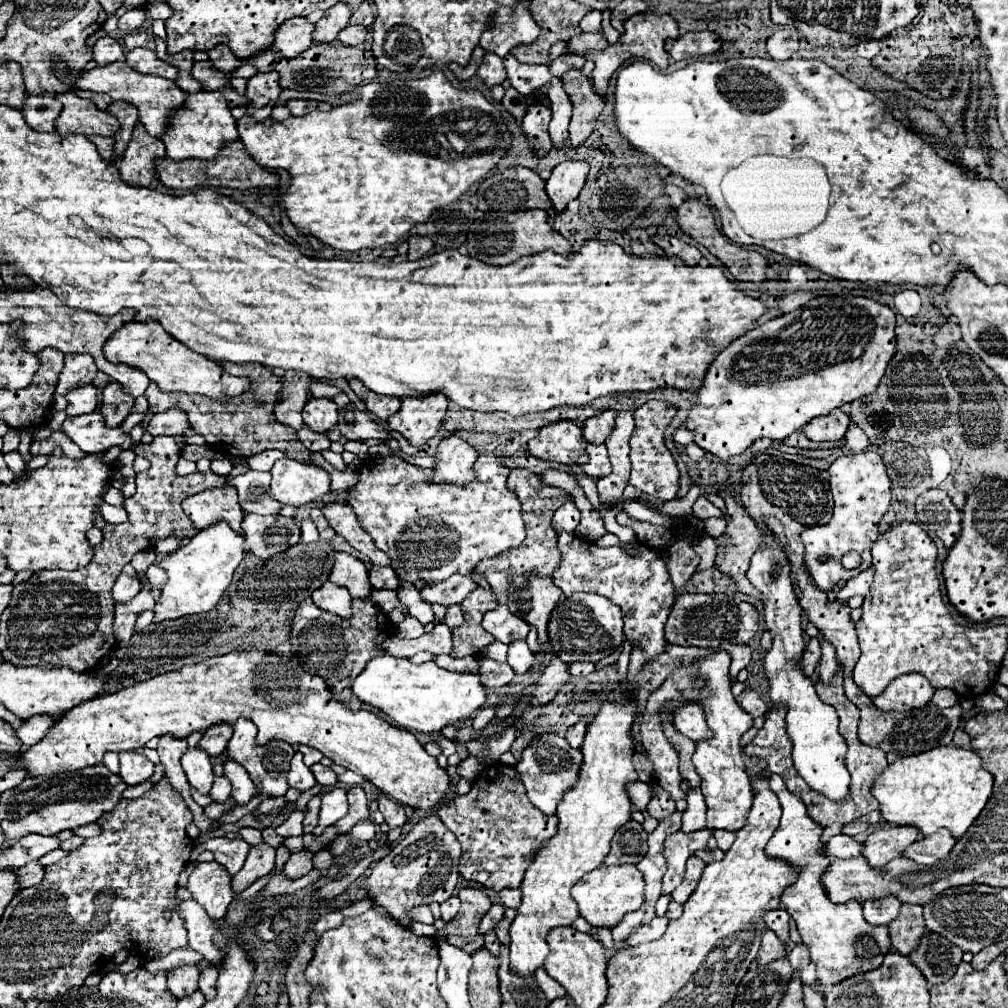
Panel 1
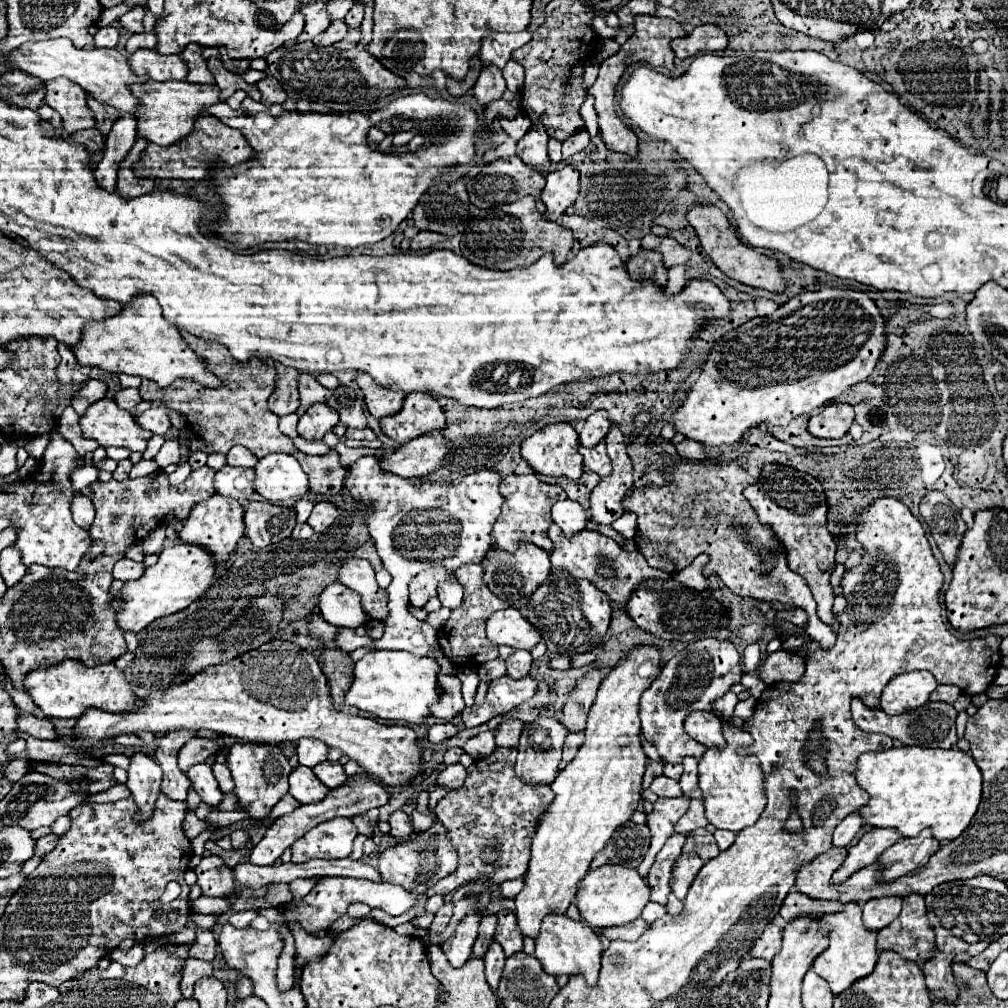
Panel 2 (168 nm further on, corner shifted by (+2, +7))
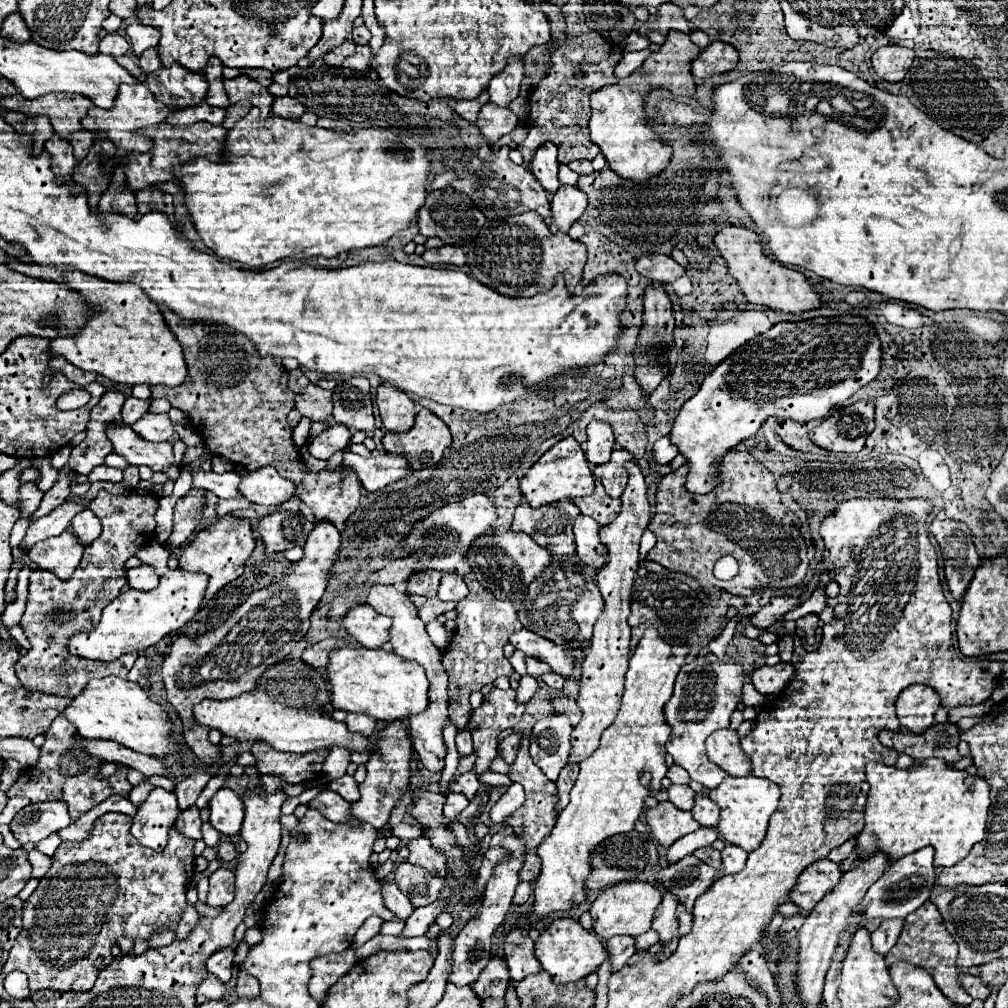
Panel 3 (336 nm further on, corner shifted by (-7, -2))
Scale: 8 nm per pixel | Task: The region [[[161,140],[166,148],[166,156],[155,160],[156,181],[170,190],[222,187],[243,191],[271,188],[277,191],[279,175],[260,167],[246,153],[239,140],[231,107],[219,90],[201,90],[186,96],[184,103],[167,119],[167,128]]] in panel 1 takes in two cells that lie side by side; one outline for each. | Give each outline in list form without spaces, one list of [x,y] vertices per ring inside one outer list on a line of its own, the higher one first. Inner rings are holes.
[[[201,90],[186,96],[184,103],[167,119],[167,128],[161,136],[166,148],[166,156],[174,161],[212,160],[213,157],[218,156],[223,145],[235,139],[239,139],[236,120],[232,117],[231,107],[219,90]]]
[[[239,139],[223,145],[218,156],[212,160],[189,159],[174,161],[170,157],[164,156],[155,160],[155,170],[157,172],[156,181],[170,190],[195,190],[197,188],[231,188],[243,191],[257,191],[263,188],[271,188],[277,191],[279,186],[279,175],[273,170],[260,167],[248,153]]]

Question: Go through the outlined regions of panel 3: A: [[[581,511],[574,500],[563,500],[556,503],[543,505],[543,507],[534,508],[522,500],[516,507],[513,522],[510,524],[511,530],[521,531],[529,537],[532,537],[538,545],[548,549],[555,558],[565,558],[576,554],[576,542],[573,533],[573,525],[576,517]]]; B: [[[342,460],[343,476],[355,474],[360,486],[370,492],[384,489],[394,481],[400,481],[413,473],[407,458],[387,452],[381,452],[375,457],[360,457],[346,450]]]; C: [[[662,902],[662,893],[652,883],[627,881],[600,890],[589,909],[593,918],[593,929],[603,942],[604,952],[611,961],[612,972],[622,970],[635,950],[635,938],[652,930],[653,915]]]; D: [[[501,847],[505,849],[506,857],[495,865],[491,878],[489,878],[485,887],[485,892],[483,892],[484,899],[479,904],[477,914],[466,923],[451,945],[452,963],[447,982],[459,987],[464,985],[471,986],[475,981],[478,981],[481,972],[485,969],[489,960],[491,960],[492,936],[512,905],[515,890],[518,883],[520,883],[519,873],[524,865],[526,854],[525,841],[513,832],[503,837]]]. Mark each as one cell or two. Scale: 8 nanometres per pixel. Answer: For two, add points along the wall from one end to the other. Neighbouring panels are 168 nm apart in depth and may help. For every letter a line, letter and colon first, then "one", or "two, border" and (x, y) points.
A: one
B: one
C: two, border (634, 938), (628, 935), (616, 935), (607, 938), (603, 942)
D: one

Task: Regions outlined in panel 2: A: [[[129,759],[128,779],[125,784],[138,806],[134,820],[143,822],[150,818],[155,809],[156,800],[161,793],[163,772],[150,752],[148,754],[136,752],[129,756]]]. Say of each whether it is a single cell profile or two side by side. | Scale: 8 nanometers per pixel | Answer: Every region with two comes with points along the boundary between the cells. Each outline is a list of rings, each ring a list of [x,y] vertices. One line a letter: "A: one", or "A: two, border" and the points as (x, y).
A: one

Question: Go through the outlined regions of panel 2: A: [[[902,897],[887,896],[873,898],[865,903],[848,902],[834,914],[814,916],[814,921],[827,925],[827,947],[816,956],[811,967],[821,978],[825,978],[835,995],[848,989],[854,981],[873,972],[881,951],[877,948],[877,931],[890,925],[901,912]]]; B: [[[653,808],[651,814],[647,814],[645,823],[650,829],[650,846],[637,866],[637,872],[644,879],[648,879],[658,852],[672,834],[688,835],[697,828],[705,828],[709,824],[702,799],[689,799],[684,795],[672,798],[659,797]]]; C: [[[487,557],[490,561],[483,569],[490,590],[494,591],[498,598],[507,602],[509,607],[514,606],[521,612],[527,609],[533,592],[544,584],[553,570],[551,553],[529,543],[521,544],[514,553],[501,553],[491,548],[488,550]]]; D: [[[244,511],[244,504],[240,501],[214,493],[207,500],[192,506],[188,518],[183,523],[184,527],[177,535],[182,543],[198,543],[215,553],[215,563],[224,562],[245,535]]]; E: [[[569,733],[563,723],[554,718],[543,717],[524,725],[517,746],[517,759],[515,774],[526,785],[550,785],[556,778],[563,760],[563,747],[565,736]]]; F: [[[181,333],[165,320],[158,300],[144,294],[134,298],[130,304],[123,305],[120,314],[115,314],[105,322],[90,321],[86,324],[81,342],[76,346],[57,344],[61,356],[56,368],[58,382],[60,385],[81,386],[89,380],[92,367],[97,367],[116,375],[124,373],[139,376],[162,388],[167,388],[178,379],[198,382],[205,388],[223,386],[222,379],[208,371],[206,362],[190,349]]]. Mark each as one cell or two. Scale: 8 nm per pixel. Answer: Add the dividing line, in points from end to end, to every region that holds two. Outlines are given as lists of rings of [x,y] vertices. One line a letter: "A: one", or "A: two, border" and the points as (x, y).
A: two, border (862, 904), (863, 924), (868, 929), (876, 931)
B: two, border (689, 799), (687, 809), (674, 824), (673, 830), (675, 832)
C: one
D: one
E: one
F: two, border (72, 347), (71, 350), (75, 358), (84, 365), (91, 367)

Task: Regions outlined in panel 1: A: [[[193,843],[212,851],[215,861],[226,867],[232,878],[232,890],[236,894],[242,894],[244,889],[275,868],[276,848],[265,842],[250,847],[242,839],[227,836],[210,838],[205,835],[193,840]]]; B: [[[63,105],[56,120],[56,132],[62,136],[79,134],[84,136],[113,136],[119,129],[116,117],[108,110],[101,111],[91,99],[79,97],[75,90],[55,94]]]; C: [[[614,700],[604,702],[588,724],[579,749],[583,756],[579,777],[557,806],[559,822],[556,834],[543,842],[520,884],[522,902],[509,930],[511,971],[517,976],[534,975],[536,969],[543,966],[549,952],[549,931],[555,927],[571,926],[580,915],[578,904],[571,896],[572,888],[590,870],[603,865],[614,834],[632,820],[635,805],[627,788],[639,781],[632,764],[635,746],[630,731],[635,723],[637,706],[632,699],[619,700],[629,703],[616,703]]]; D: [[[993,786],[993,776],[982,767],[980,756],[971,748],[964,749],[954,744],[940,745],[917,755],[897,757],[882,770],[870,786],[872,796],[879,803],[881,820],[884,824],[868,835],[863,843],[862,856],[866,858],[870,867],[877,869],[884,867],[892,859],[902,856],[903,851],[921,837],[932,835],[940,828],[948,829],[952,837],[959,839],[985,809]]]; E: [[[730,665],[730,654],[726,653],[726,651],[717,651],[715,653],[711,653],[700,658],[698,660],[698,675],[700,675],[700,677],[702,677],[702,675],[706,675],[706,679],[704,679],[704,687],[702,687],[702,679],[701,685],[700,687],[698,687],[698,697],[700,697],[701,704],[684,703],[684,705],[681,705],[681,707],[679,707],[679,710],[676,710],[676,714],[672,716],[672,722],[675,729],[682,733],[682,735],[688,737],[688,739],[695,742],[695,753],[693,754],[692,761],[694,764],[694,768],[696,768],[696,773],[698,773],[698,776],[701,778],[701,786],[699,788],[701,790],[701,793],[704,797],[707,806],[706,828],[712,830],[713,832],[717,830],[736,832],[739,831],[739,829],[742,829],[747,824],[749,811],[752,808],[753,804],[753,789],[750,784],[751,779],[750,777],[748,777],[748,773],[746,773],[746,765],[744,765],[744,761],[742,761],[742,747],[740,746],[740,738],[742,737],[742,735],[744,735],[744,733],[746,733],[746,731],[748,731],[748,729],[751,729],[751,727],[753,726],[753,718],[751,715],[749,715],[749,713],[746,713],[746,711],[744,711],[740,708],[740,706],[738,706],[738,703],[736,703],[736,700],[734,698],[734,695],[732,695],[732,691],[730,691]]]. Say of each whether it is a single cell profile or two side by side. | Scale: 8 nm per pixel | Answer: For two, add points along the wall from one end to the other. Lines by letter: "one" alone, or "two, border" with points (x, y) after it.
A: two, border (251, 847), (241, 868), (231, 877)
B: one
C: one
D: two, border (883, 824), (913, 825), (922, 836)
E: two, border (701, 704), (700, 706), (703, 709), (712, 735), (695, 742)

